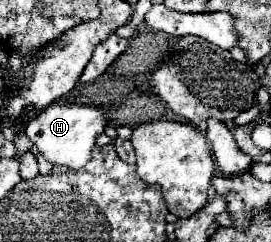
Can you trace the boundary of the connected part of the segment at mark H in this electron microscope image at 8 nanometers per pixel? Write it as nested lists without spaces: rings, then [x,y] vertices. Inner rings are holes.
[[[58,101],[36,115],[24,129],[24,135],[34,143],[36,155],[42,155],[52,167],[64,165],[70,169],[80,169],[90,159],[90,151],[94,147],[96,135],[104,131],[108,117],[102,109],[92,105],[78,105],[78,103],[64,103]]]

